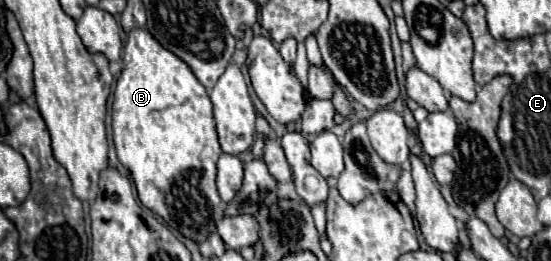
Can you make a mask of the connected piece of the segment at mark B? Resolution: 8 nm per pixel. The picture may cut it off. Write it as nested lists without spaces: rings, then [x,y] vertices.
[[[133,29],[127,35],[123,49],[125,69],[117,79],[115,101],[113,101],[113,141],[117,157],[137,187],[139,201],[143,207],[157,213],[171,229],[183,237],[203,243],[215,231],[215,217],[223,215],[223,201],[217,193],[217,159],[223,153],[217,141],[213,123],[213,105],[205,87],[197,81],[193,71],[171,51],[161,47],[147,29]]]

